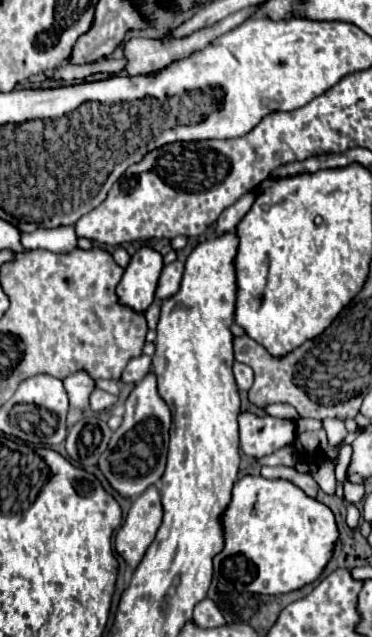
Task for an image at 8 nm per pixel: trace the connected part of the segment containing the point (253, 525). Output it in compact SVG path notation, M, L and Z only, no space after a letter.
M243 476L233 488L233 500L223 516L225 548L215 556L215 578L223 586L253 594L287 594L315 582L329 564L339 530L335 516L325 504L309 498L289 480L267 480L263 476Z

